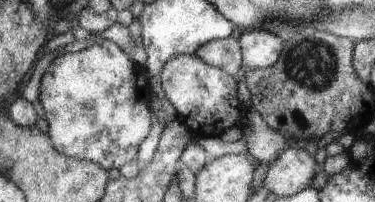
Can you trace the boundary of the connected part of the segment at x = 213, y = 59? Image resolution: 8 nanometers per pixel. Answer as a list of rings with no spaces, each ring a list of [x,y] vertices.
[[[238,33],[227,38],[209,41],[197,50],[196,55],[210,65],[223,68],[229,74],[242,74],[244,56],[242,55]]]

